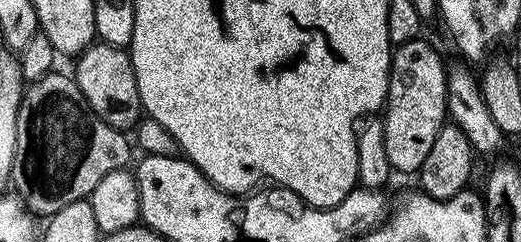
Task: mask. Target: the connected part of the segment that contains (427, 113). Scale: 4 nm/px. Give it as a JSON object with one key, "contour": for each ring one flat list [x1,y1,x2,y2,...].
{"contour":[[422,37,400,44,389,62,389,98,383,108,383,141,387,147,387,161,394,172,420,172,435,136,447,123,447,63,441,60,440,53,427,39]]}

